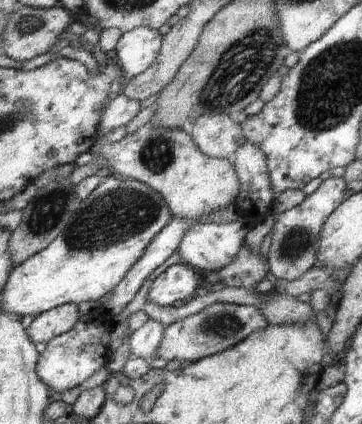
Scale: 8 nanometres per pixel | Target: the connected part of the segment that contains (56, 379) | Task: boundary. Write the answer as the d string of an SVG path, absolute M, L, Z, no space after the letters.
M91 310L83 315L73 330L58 336L46 345L46 349L40 354L38 375L53 391L67 392L73 388L83 387L88 384L90 378L108 362L109 350L101 342L103 332L111 330L112 318L104 310Z

